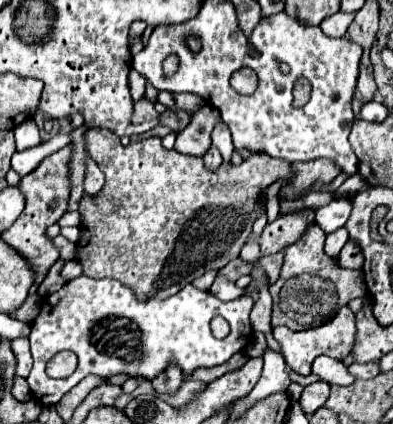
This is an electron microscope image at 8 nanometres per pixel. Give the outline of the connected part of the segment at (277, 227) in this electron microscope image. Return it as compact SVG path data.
M310 209L280 215L276 221L268 223L260 233L260 253L272 255L282 251L282 247L294 243L312 221L314 221L314 213Z

